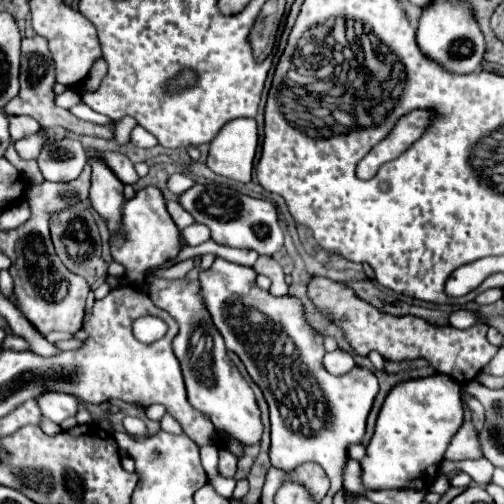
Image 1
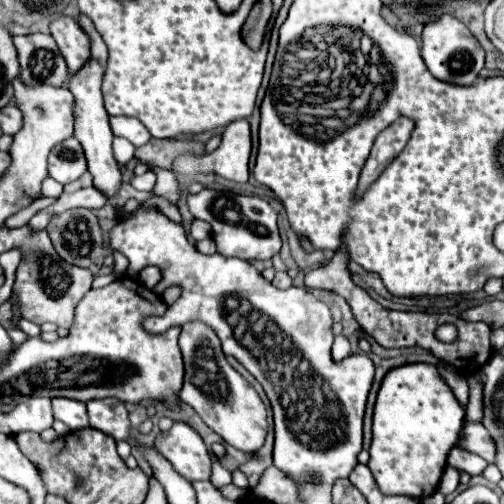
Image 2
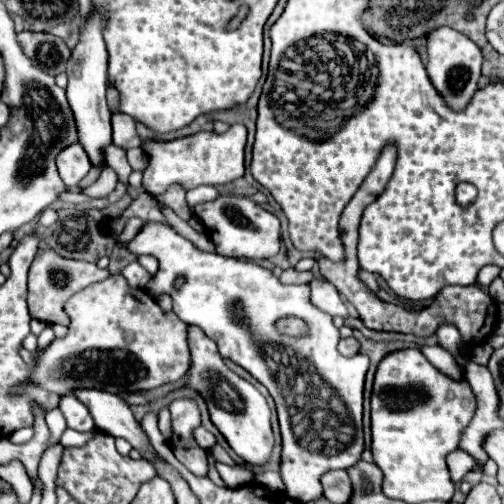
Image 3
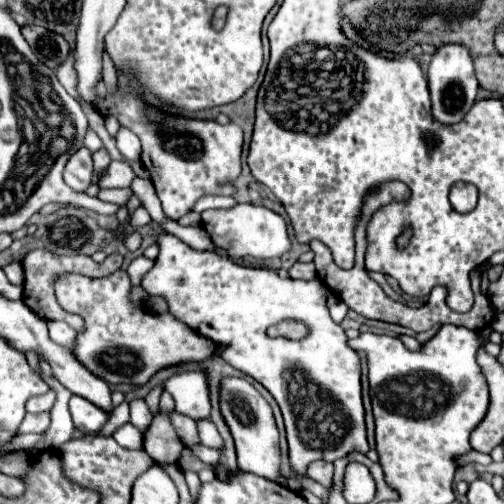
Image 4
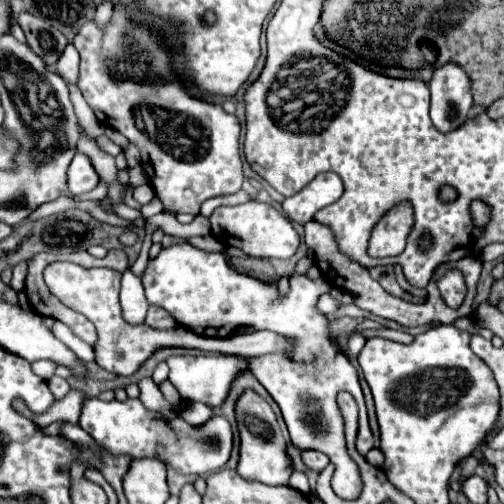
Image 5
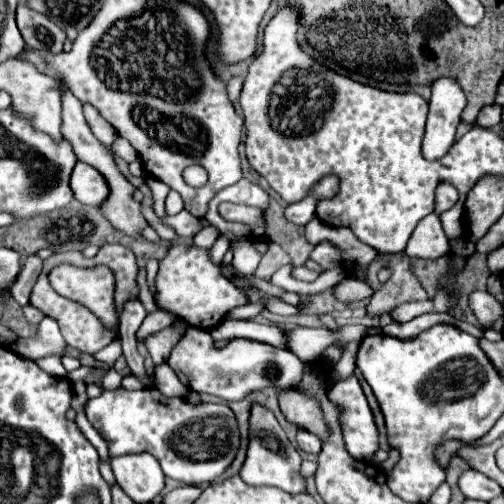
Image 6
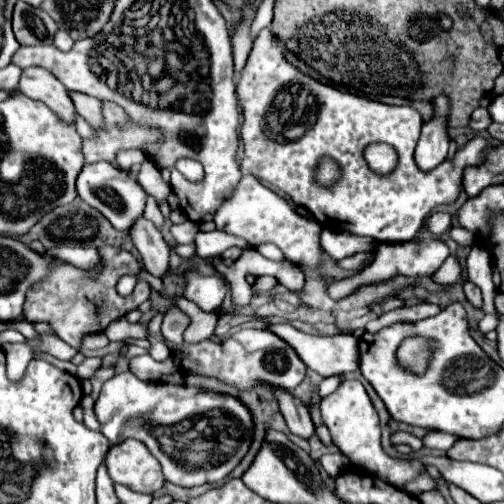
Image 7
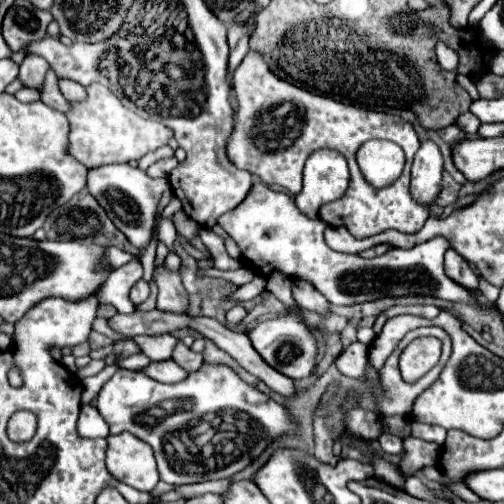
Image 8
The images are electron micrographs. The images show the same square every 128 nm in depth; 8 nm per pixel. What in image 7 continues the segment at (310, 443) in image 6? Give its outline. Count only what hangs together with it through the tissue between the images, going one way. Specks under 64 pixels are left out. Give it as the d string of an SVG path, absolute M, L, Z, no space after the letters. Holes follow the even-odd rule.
M274 388L274 394L280 402L280 410L286 418L286 424L290 428L290 432L294 436L300 436L300 438L310 438L314 434L314 424L312 424L312 418L308 414L308 408L294 396L290 396L288 392L284 390L278 390Z

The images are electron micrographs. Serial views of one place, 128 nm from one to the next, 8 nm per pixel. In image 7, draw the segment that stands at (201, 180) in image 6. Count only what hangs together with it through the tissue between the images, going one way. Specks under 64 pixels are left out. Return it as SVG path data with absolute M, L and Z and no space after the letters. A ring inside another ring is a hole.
M181 158L176 162L175 167L189 181L200 182L203 179L203 166L198 161Z

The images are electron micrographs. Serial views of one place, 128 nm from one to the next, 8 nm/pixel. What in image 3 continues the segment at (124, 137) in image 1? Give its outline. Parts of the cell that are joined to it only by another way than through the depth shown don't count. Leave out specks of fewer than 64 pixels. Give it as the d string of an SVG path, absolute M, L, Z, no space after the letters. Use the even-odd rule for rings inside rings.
M110 144L110 148L106 150L106 162L108 162L108 166L118 174L118 178L128 186L128 174L132 172L132 168L130 168L130 164L128 164L128 160L126 160L126 150L124 148L120 148L120 146L116 146L116 144Z

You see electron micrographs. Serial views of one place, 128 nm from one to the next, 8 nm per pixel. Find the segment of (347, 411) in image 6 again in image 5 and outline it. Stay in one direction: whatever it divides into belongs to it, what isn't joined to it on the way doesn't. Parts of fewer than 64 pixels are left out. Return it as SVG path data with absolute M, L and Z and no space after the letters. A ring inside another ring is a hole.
M178 242L168 248L162 248L160 254L148 262L144 274L142 274L142 284L146 290L146 298L150 304L162 306L180 326L200 334L200 336L212 336L212 338L226 338L234 334L240 328L246 330L274 330L288 340L292 340L292 348L286 352L278 354L264 354L258 358L248 358L248 370L258 378L258 382L268 390L268 394L274 398L274 402L280 406L282 416L286 420L292 444L298 450L320 450L324 452L330 462L338 468L334 474L334 490L340 498L344 500L354 500L362 492L362 480L360 480L360 470L356 462L348 456L346 452L346 440L344 440L344 418L340 414L340 408L336 404L338 392L346 390L354 396L360 416L358 416L358 452L366 454L370 448L374 448L374 438L368 426L368 416L366 416L366 406L364 406L364 396L360 390L358 382L358 372L350 364L348 356L342 352L342 348L336 344L332 332L330 332L330 322L328 318L316 308L316 302L322 294L330 292L330 284L324 278L310 280L308 276L290 276L290 290L286 296L278 294L278 284L276 282L262 282L258 278L252 278L248 274L240 274L234 268L228 266L224 260L224 254L216 252L202 252L188 242Z

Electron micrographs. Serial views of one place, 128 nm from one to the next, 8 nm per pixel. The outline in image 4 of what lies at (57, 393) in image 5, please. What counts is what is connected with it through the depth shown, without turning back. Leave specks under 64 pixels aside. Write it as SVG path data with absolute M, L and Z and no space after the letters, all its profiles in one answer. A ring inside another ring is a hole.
M48 390L46 394L42 396L32 396L28 402L26 402L26 412L32 412L32 414L40 414L40 412L48 412L54 404L54 398L56 394L52 390Z

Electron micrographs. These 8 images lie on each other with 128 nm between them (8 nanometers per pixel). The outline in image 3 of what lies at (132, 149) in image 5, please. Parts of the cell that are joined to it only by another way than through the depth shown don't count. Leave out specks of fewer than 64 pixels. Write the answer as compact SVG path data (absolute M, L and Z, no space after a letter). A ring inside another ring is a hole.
M114 114L112 116L112 130L116 134L114 144L122 148L134 148L140 146L140 136L136 132L136 120L126 114Z

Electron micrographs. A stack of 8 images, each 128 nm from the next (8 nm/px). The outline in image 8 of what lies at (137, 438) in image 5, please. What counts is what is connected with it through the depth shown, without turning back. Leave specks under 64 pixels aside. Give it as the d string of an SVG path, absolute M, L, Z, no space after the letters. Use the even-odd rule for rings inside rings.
M204 364L178 384L162 384L142 372L118 368L116 374L102 386L98 404L102 418L110 426L110 434L130 432L152 446L160 478L172 486L230 478L246 468L274 438L282 434L294 434L298 430L280 404L240 380L238 374L228 366Z

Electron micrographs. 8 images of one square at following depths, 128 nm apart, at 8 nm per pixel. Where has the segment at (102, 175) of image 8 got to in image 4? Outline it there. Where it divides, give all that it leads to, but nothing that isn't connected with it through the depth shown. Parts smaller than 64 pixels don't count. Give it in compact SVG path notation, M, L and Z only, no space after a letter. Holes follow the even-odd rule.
M80 148L74 152L64 168L64 182L78 190L84 192L90 186L92 180L92 152L88 148Z

